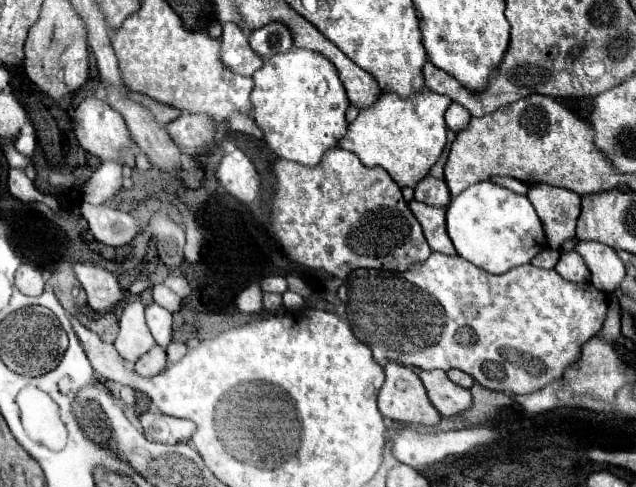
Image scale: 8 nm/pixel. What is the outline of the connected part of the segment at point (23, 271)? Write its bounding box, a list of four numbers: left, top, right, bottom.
[16,263,44,295]

